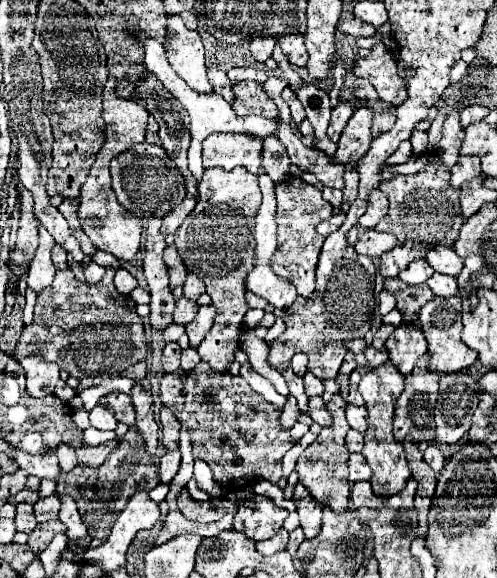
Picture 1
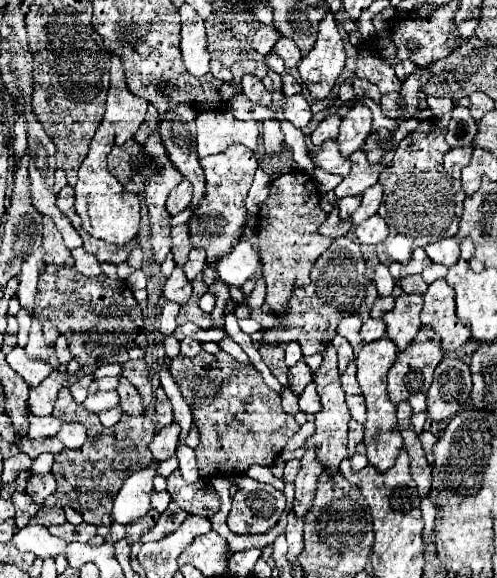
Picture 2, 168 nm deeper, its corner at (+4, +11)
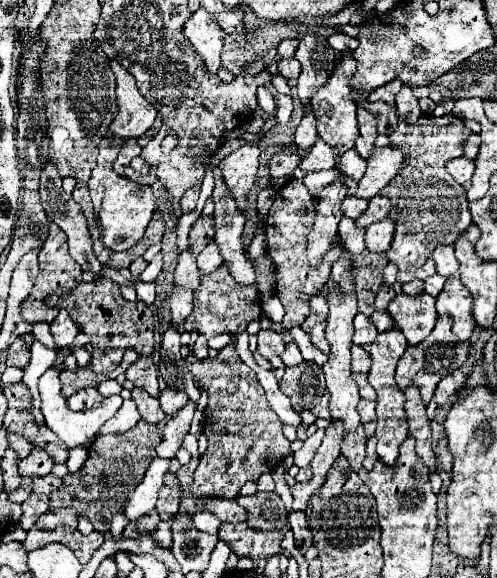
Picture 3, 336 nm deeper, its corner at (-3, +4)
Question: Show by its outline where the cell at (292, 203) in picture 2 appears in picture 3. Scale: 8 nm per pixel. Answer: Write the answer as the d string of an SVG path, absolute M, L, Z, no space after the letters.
M291 179L287 185L279 187L277 197L269 209L267 215L267 253L273 259L275 265L275 273L277 273L277 297L281 299L283 307L285 307L285 317L283 317L283 327L291 329L295 325L301 325L307 315L309 315L309 299L313 295L319 293L319 287L323 287L329 281L329 273L331 273L331 265L337 261L337 257L343 255L341 247L337 247L335 243L331 245L333 249L329 249L321 261L319 267L311 267L309 259L307 259L307 235L313 227L313 219L315 219L315 199L313 195L305 189L303 181L299 179Z

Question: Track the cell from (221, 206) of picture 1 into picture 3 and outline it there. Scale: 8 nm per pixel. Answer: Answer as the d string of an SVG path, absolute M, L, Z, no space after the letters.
M245 143L229 157L219 163L223 181L231 191L237 209L243 211L247 207L247 193L257 179L259 169L259 147L255 143Z

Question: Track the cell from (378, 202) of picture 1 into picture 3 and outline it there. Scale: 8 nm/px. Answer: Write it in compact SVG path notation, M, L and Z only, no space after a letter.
M377 195L377 197L373 197L373 199L369 201L367 211L365 211L355 223L357 223L357 227L363 227L363 229L365 229L365 227L369 227L371 223L377 223L377 221L385 219L387 213L389 213L389 209L391 209L391 201L389 201L387 197Z

